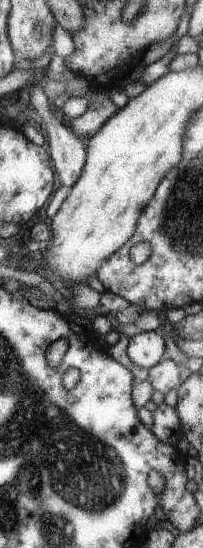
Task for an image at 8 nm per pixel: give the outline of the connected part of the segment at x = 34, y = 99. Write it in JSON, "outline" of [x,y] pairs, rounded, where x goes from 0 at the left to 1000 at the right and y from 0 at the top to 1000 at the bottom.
{"outline":[[[143,159],[143,186],[167,201],[167,212],[212,219],[202,235],[232,255],[227,265],[266,297],[266,307],[286,316],[286,323],[296,323],[291,328],[300,338],[335,341],[335,345],[355,345],[409,319],[409,310],[429,297],[429,268],[404,261],[404,254],[365,246],[365,239],[345,235],[345,230],[325,228],[330,217],[310,212],[320,204],[276,199],[261,192],[236,188],[241,177],[212,166],[158,161],[163,159]]]}

